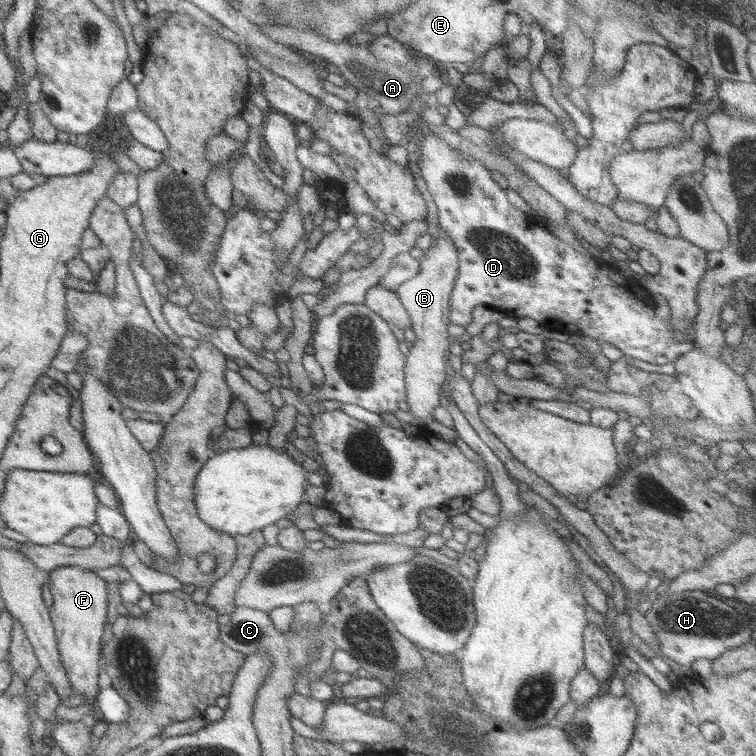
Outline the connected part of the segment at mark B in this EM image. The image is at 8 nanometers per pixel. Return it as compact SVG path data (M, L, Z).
M449 235L433 237L433 246L425 251L419 259L419 272L413 279L403 282L393 291L403 310L411 320L410 329L415 336L411 348L404 356L404 392L402 406L418 418L421 425L430 420L435 406L439 406L440 385L445 378L447 350L452 344L446 327L449 314L449 294L454 286L458 270L457 250Z

